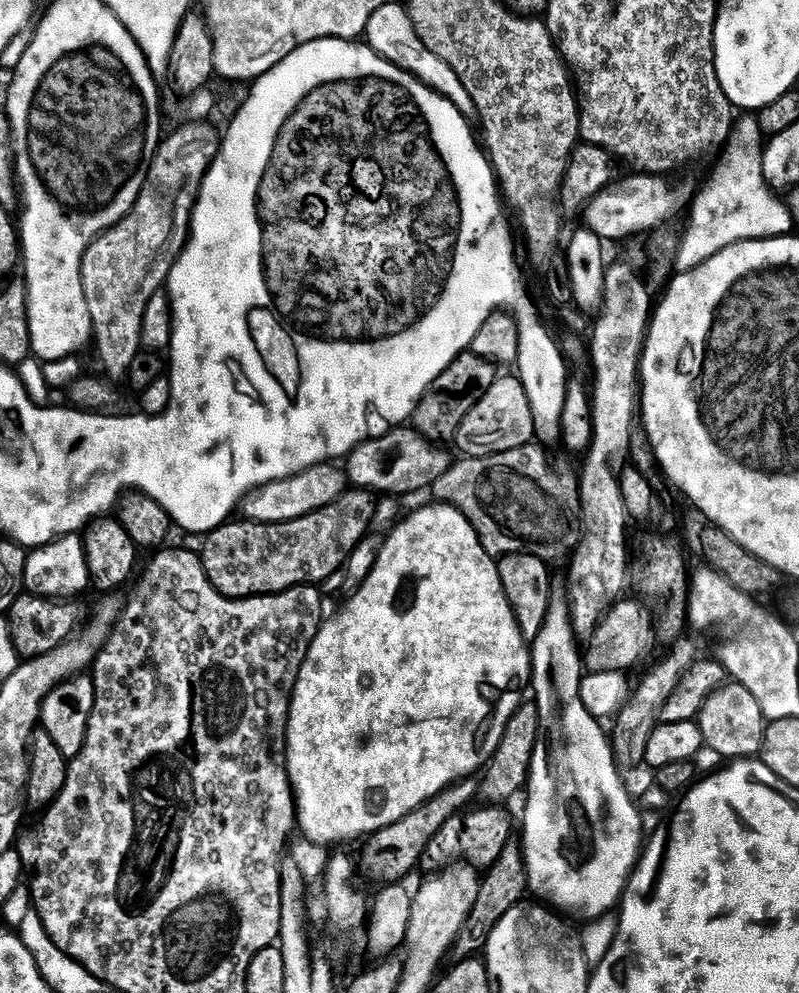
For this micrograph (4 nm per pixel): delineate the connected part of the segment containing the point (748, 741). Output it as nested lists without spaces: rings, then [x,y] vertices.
[[[735,682],[719,688],[704,703],[698,723],[707,751],[725,756],[728,759],[725,761],[728,762],[759,757],[760,748],[764,745],[764,735],[769,726],[762,706],[758,706],[758,698],[754,698],[754,694],[750,694],[750,690],[746,690],[746,686]]]

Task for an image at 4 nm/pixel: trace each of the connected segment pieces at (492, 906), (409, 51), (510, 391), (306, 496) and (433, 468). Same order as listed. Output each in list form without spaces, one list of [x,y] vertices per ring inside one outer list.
[[[510,842],[481,879],[477,901],[474,902],[466,922],[463,923],[452,944],[450,958],[453,963],[471,959],[487,947],[488,936],[493,932],[494,926],[506,916],[509,910],[523,901],[521,898],[527,895],[527,886],[528,876],[524,871],[523,849],[519,843]]]
[[[389,2],[386,6],[378,6],[378,10],[370,14],[370,22],[366,26],[363,39],[379,56],[406,70],[410,75],[417,76],[425,86],[446,97],[462,115],[469,118],[476,116],[476,107],[470,94],[466,94],[466,86],[462,86],[462,78],[458,78],[458,74],[454,74],[454,70],[450,70],[450,66],[442,62],[442,58],[438,58],[434,50],[425,46],[422,38],[418,38],[414,22],[410,22],[410,14],[403,3]]]
[[[497,375],[494,386],[480,396],[478,406],[466,414],[466,422],[458,430],[454,444],[460,447],[465,457],[493,456],[506,450],[518,450],[533,443],[534,414],[530,410],[530,398],[519,375]]]
[[[332,462],[315,464],[290,478],[271,480],[269,484],[253,488],[242,501],[243,519],[254,520],[257,524],[281,524],[314,514],[314,510],[322,510],[322,506],[330,506],[330,502],[337,500],[346,490],[345,473],[341,469],[339,472],[336,467]]]
[[[396,426],[385,436],[373,435],[359,444],[346,457],[346,476],[352,480],[357,489],[367,490],[373,494],[387,494],[392,498],[408,496],[411,492],[420,492],[431,489],[442,474],[454,463],[453,457],[448,457],[443,447],[433,444],[421,436],[411,426]]]

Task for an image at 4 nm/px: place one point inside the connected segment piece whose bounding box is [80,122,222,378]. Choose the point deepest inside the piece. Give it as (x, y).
(126, 266)

